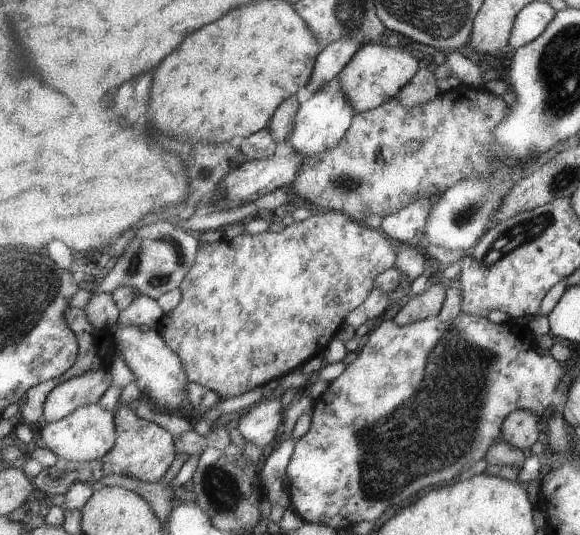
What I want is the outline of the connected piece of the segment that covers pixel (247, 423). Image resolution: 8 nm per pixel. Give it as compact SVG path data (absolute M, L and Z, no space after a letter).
M280 397L267 400L250 408L234 426L245 441L262 449L275 440L277 428L284 422L284 410Z

